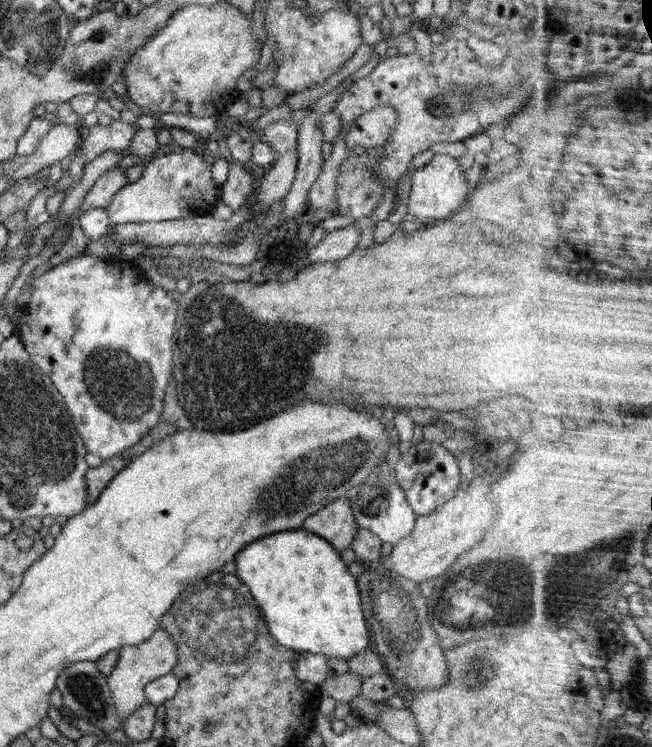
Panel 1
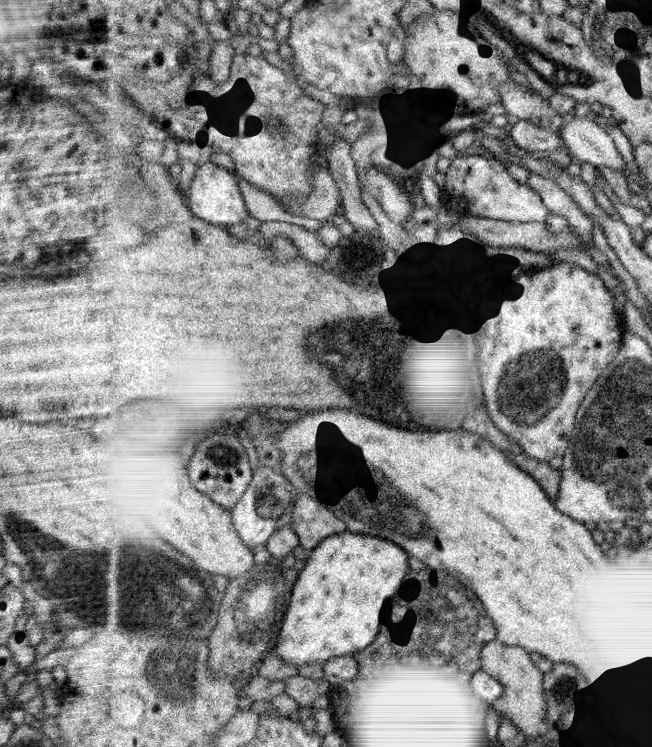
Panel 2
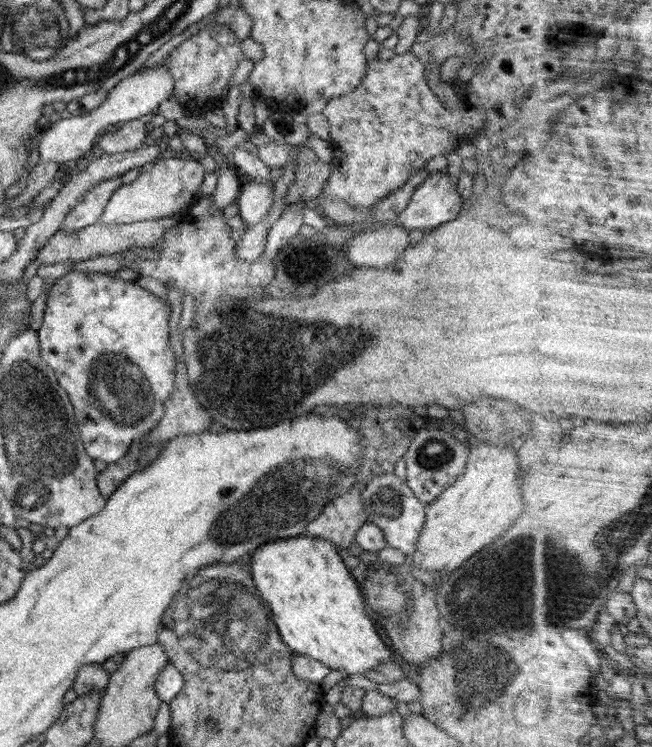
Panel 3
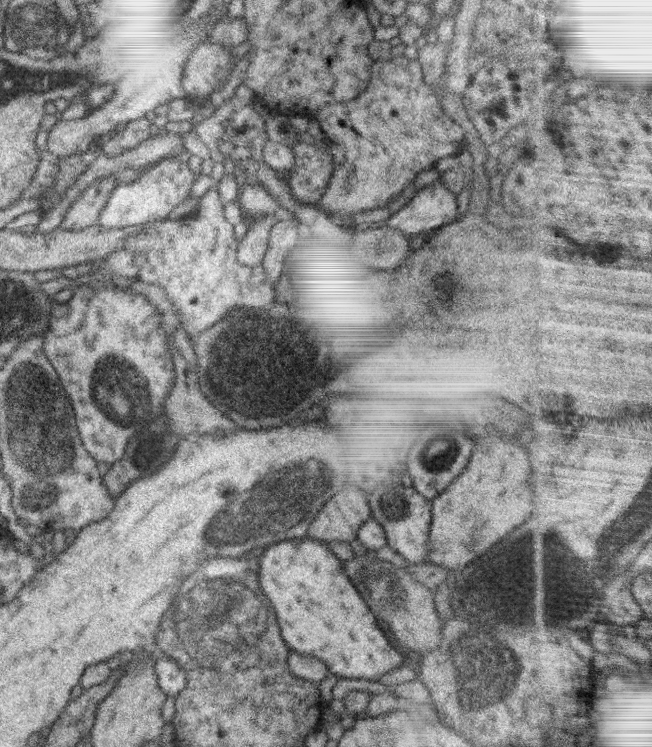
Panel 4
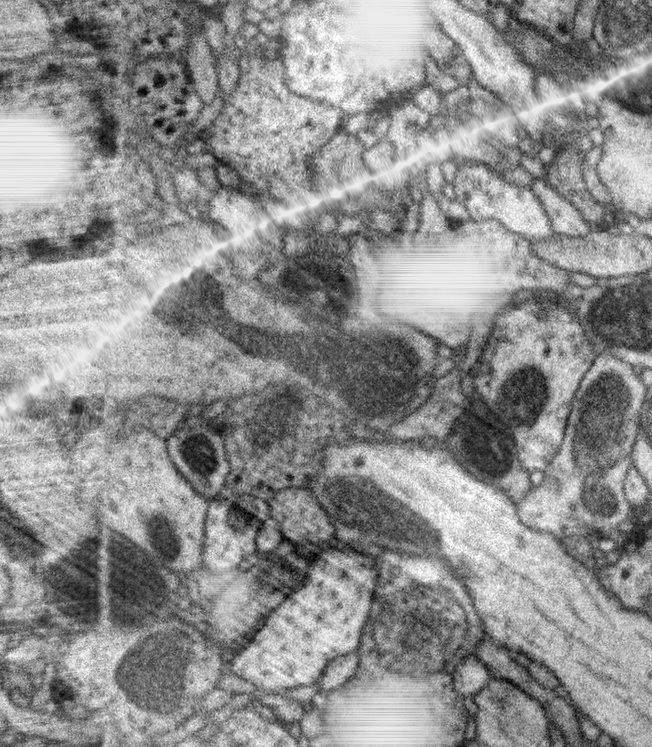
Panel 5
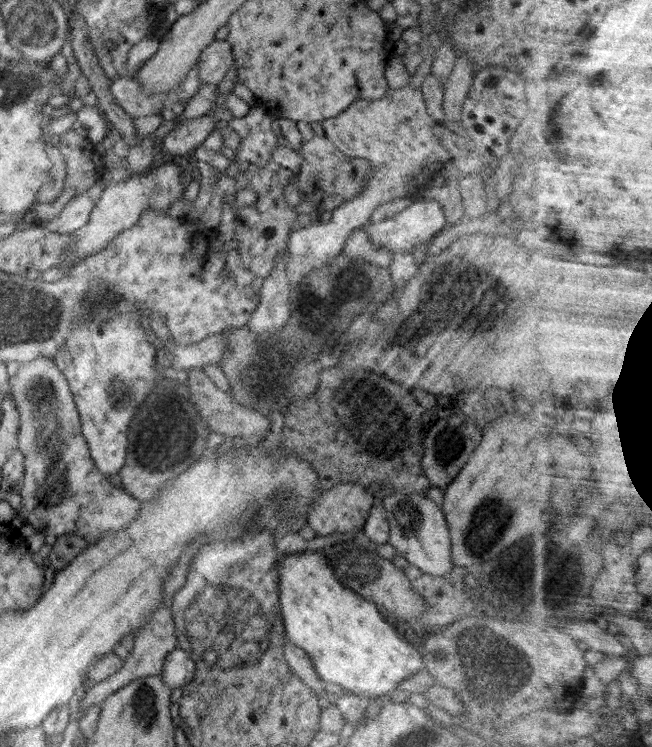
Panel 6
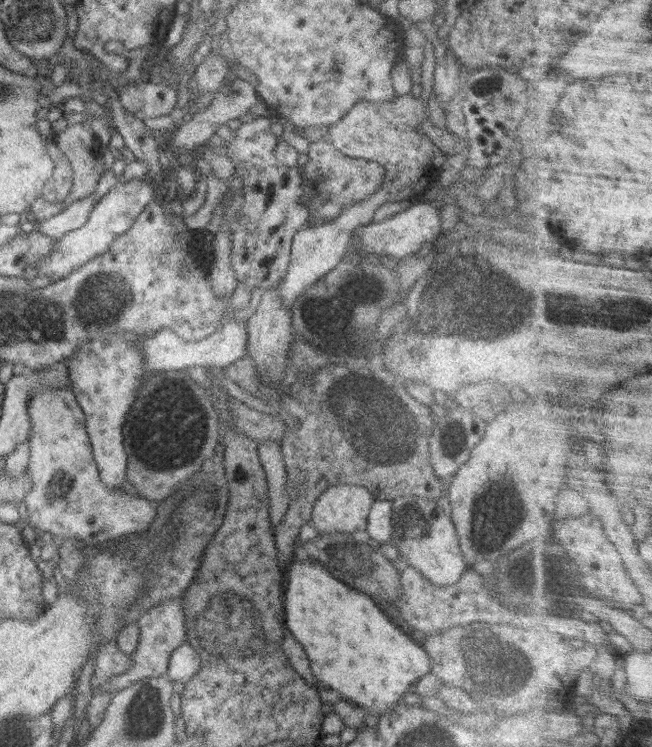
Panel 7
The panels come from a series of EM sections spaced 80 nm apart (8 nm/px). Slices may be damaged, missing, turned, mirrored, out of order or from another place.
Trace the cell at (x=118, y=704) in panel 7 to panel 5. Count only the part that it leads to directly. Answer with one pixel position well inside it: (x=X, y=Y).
(x=509, y=725)

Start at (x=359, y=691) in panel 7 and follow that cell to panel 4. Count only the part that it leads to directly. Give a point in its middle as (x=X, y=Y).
(x=320, y=613)

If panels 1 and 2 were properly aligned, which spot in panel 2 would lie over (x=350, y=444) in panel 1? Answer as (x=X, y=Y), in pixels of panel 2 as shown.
(x=301, y=444)

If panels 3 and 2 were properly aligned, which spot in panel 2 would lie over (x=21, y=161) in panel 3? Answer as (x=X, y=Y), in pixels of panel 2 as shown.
(x=630, y=161)

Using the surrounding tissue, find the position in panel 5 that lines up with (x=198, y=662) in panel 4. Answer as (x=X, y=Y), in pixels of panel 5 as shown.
(x=445, y=667)

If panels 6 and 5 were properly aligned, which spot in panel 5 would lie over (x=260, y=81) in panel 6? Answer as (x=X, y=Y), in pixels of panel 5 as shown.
(x=399, y=76)

